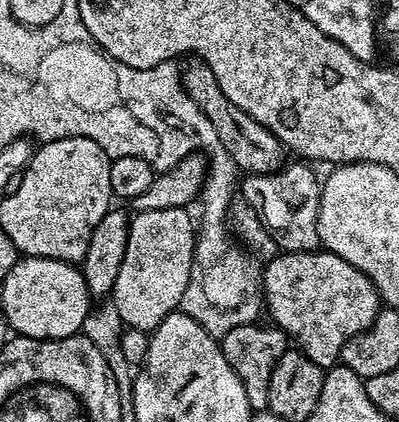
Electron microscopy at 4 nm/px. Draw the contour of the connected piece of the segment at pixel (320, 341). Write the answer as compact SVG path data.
M280 252L277 253L277 258L269 264L268 267L263 267L262 270L262 302L266 307L266 314L269 314L271 321L279 326L289 339L303 352L307 358L314 360L314 364L325 368L331 368L340 361L340 353L347 342L353 338L358 332L365 330L372 321L376 319L377 314L382 309L380 295L377 294L376 289L372 286L372 281L368 279L362 271L354 268L354 264L346 264L346 260L342 260L342 256L337 254L329 254L327 252Z

